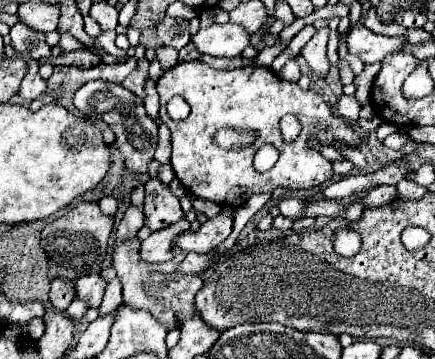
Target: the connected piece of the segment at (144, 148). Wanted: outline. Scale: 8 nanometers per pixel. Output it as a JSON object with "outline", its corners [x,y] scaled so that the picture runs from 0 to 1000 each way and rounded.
{"outline":[[[207,226],[189,237],[170,265],[170,292],[184,292],[184,287],[211,292],[216,320],[239,331],[257,354],[257,365],[267,370],[262,404],[276,415],[290,465],[308,482],[340,482],[340,460],[349,454],[354,421],[363,404],[363,348],[340,326],[331,287],[280,237],[244,231],[244,226]]]}

